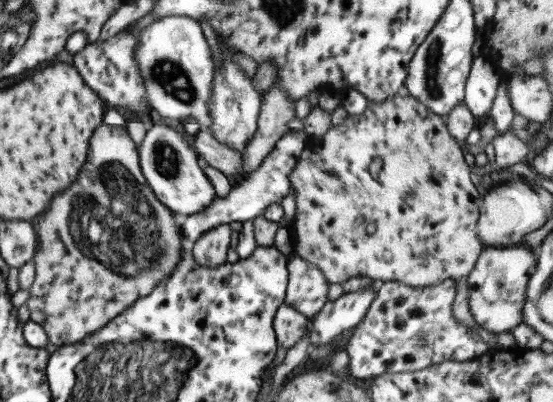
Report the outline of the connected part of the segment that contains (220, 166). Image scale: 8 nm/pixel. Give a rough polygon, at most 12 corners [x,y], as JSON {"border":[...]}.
{"border":[[205,126],[189,147],[202,162],[233,182],[243,176],[242,155],[213,139]]}

